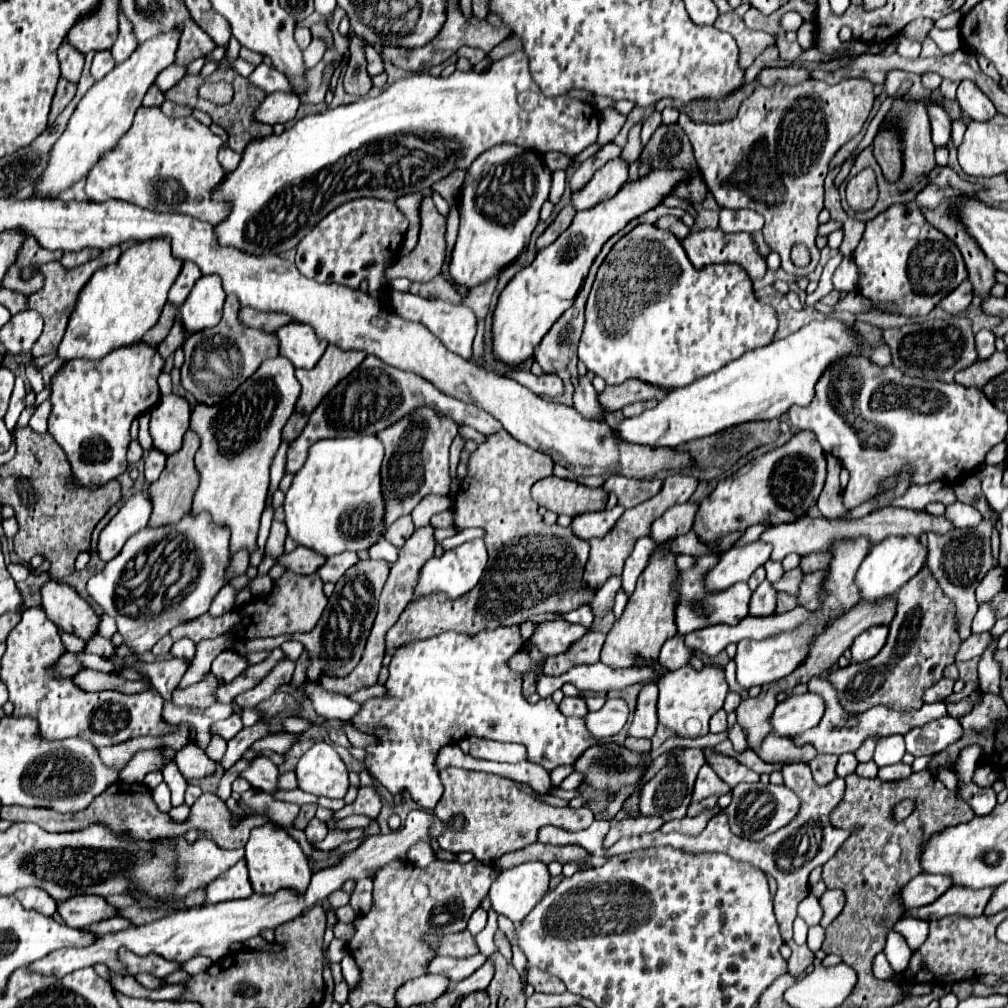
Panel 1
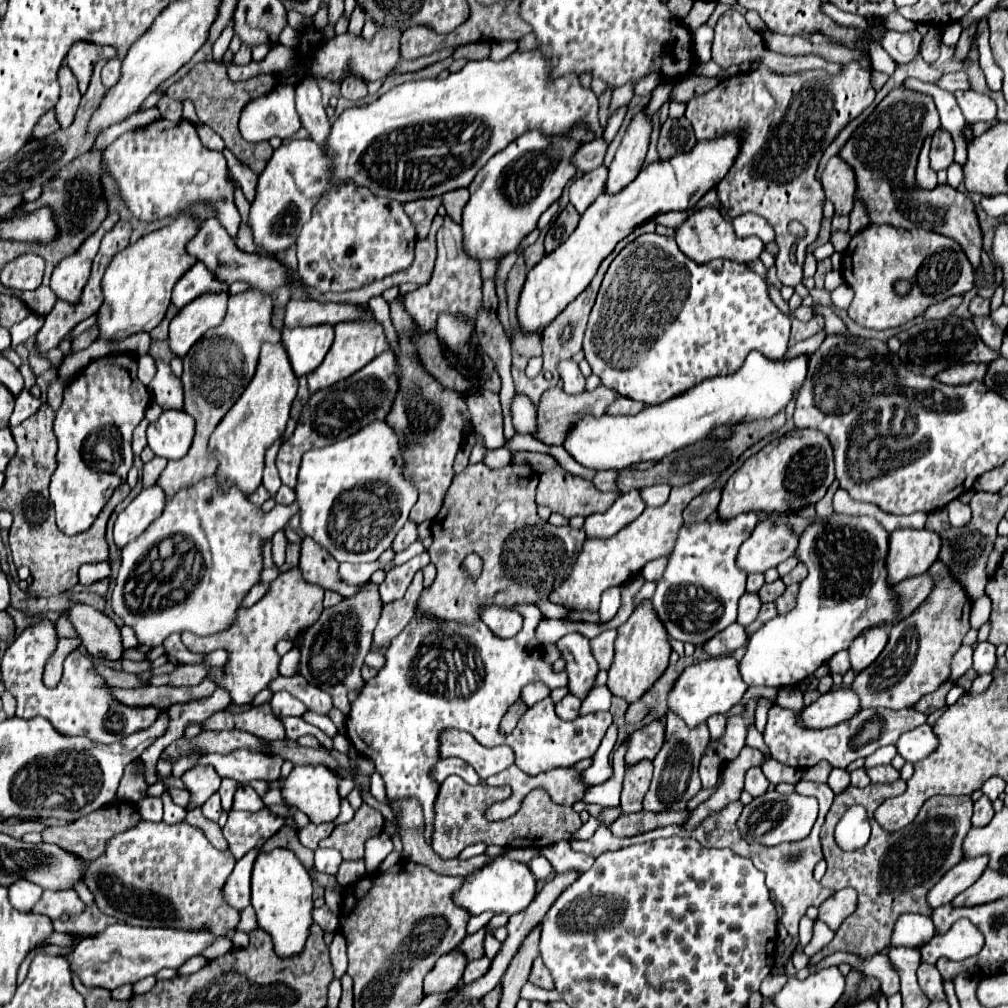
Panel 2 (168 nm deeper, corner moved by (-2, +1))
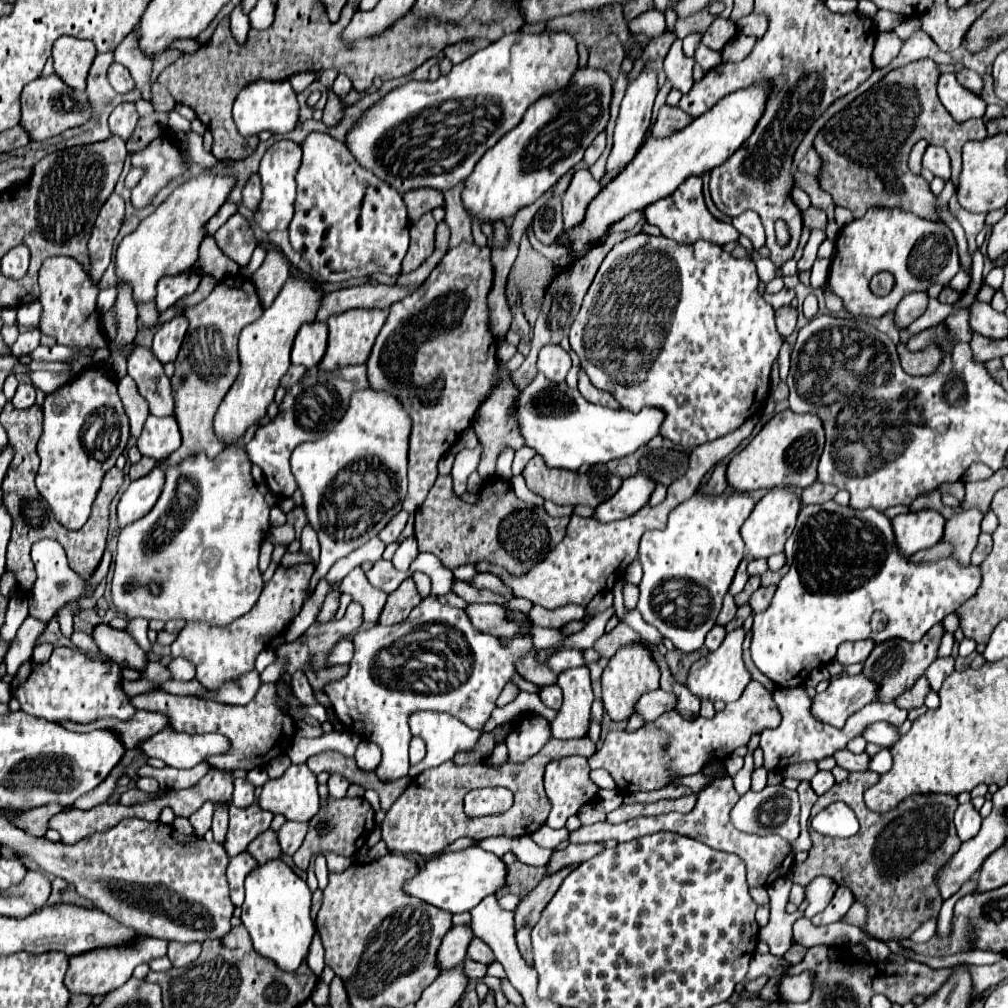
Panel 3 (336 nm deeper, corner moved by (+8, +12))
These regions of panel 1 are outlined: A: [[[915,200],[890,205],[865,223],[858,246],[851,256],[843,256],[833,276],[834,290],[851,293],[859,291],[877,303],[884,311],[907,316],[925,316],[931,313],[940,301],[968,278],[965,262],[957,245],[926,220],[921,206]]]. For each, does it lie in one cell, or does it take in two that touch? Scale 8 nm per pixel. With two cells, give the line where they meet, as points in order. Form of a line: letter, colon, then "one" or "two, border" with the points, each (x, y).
A: two, border (851, 256), (860, 272), (857, 285), (858, 290)

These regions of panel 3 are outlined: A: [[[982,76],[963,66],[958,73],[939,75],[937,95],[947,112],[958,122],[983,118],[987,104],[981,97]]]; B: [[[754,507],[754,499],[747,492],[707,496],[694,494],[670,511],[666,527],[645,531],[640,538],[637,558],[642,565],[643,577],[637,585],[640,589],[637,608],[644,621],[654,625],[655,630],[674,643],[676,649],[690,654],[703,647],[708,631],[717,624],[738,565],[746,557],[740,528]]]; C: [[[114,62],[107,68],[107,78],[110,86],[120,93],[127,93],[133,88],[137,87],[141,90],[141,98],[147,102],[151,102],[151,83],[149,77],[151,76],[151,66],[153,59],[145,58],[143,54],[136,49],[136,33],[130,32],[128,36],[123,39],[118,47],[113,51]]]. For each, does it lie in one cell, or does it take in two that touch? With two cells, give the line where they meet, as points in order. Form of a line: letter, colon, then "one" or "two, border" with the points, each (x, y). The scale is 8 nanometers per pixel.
A: two, border (955, 73), (956, 79), (962, 85), (980, 94)
B: one
C: two, border (114, 62), (121, 63), (127, 69), (136, 86)

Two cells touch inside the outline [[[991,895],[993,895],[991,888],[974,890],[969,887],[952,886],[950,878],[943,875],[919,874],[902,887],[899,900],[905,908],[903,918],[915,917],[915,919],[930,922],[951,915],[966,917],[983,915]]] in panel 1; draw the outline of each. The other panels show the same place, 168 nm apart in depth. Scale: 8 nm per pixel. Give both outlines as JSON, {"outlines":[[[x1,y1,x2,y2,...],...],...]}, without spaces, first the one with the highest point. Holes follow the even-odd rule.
{"outlines":[[[919,874,914,877,899,893,899,900,905,910,929,905,952,887,950,878,943,875]],[[952,886,929,905,905,910,903,918,915,917,930,922,951,915,980,916,983,915,991,895,991,888,974,890,969,887]]]}

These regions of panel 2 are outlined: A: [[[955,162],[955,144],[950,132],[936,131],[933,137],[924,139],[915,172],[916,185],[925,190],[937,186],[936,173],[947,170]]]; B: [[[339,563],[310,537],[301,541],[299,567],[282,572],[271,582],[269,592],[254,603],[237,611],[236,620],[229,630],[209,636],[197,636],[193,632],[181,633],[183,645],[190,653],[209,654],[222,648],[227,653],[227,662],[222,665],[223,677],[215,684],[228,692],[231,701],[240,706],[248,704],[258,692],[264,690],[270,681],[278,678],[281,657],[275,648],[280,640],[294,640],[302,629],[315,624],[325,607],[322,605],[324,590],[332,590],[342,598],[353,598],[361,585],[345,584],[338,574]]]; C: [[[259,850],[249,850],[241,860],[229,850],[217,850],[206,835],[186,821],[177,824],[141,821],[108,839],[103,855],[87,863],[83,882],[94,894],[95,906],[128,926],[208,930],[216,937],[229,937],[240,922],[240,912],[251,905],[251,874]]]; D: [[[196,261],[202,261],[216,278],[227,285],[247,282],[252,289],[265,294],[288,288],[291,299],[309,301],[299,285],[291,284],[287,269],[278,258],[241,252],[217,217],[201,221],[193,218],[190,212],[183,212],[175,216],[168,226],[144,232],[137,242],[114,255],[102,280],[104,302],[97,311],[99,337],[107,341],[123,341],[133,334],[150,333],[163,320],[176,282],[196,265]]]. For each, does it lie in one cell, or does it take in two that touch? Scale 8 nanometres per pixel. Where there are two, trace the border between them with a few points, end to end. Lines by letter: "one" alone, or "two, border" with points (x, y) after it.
A: two, border (931, 137), (928, 161), (929, 166), (937, 172)
B: two, border (300, 566), (302, 576), (306, 581), (316, 583), (324, 589)
C: two, border (237, 860), (225, 879), (222, 892), (224, 899), (230, 905), (241, 910)
D: two, border (201, 221), (199, 229), (186, 244), (186, 250), (197, 260)

